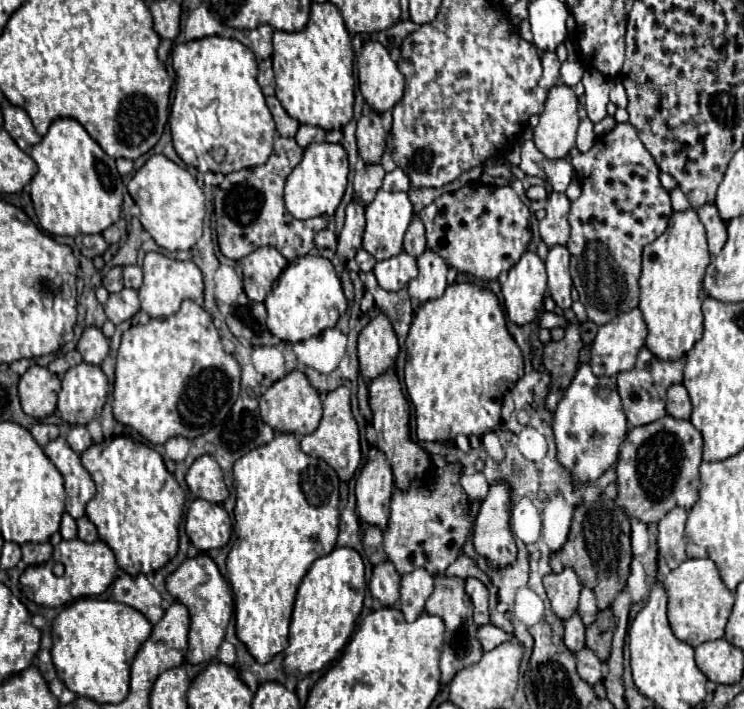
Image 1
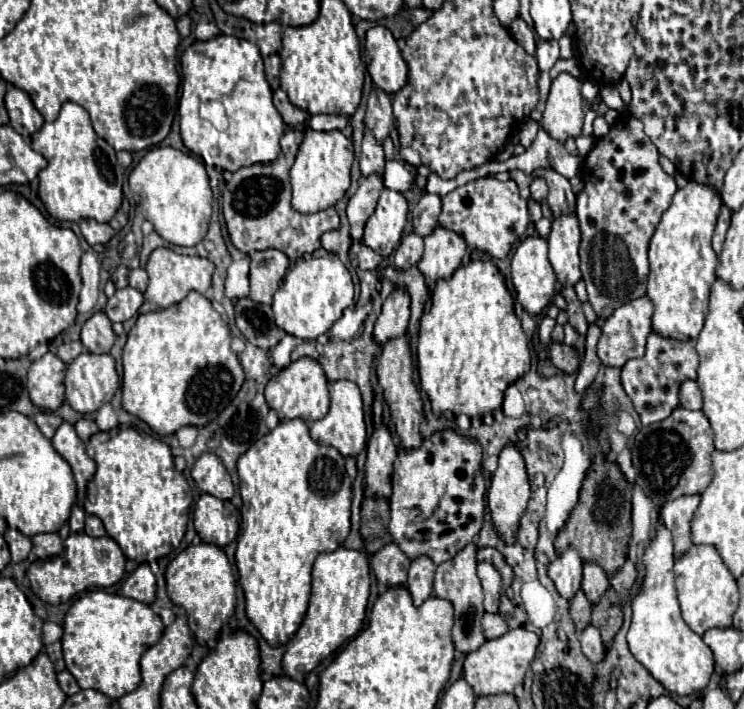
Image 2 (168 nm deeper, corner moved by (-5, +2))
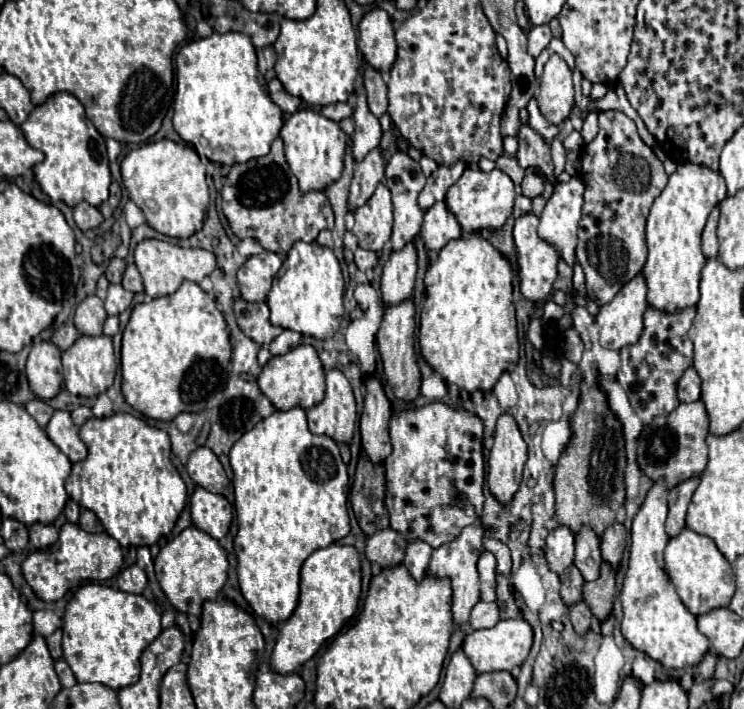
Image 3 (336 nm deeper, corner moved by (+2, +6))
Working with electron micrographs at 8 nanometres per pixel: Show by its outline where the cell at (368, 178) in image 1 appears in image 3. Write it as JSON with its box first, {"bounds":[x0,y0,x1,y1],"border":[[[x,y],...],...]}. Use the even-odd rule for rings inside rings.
{"bounds":[353,89,381,161],"border":[[[359,89],[355,93],[355,113],[353,113],[355,133],[353,133],[353,157],[355,161],[363,161],[363,157],[373,151],[381,141],[381,125],[379,119],[369,111],[365,101],[365,91]]]}

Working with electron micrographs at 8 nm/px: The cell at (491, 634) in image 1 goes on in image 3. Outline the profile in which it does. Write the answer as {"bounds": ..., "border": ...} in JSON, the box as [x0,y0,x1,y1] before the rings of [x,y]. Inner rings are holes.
{"bounds":[471,601,499,629],"border":[[[479,601],[471,611],[471,629],[489,629],[499,621],[499,607],[495,603]]]}

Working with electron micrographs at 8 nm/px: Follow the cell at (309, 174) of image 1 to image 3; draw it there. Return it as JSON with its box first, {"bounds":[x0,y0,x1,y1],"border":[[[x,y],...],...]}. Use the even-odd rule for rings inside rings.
{"bounds":[281,109,347,193],"border":[[[301,109],[285,119],[285,125],[281,129],[281,139],[285,143],[287,163],[299,181],[301,193],[325,191],[329,185],[333,185],[341,177],[347,135],[341,131],[341,127],[335,121],[315,111]]]}

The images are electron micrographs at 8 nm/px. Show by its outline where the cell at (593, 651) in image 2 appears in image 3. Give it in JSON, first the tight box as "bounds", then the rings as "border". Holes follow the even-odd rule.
{"bounds":[569,601,600,635],"border":[[[583,601],[577,603],[577,605],[573,605],[573,607],[569,609],[569,619],[571,619],[573,629],[575,629],[577,635],[585,635],[589,629],[594,629],[594,627],[595,633],[600,631],[600,622],[597,621],[594,615],[591,615],[589,607],[587,607]]]}

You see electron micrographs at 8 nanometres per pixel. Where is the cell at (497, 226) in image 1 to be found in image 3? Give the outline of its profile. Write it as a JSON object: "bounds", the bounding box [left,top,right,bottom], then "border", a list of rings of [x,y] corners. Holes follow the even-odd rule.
{"bounds":[445,167,515,233],"border":[[[467,167],[465,173],[459,177],[459,181],[449,187],[445,203],[447,203],[449,211],[457,217],[457,221],[465,233],[499,231],[505,225],[507,217],[513,213],[513,203],[515,203],[513,181],[509,175],[505,175],[499,169],[485,173],[481,169]]]}

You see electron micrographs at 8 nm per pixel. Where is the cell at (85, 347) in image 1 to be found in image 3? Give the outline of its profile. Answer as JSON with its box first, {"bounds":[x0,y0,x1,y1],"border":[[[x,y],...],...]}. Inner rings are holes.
{"bounds":[75,295,107,337],"border":[[[91,295],[77,307],[75,327],[81,335],[97,337],[103,333],[105,317],[107,317],[107,313],[103,309],[103,301],[97,295]]]}

